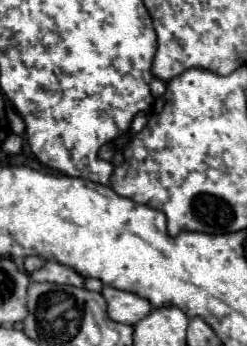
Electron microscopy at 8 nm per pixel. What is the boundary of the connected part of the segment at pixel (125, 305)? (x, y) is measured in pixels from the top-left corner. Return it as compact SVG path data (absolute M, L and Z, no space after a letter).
M103 287L101 295L107 301L107 313L111 321L125 323L125 325L135 325L139 319L143 319L149 311L151 305L143 297L137 297L135 293L113 289L113 287Z

